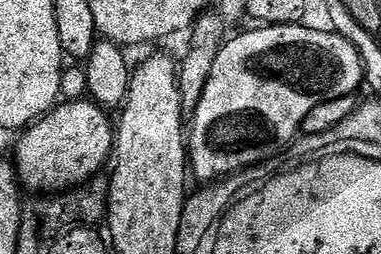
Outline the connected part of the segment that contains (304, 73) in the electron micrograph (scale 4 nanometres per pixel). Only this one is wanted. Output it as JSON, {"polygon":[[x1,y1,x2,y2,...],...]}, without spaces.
{"polygon":[[294,24,291,26,267,26,258,25,257,30,249,30,246,34,237,34,228,39,222,46,219,56,215,56,215,68,211,68,210,79,207,80,206,88,203,90,202,99,199,100,198,110,192,121,187,126,187,166,201,184,216,184,232,175,239,174,243,170,256,168,270,158,278,157,282,152,293,145,299,134,299,120,311,112,311,108,319,108,319,104,339,100,356,95,357,89,362,89,365,81,365,65,361,62,360,52,355,44,348,42,343,36,334,33,332,29,312,30,306,24]]}

